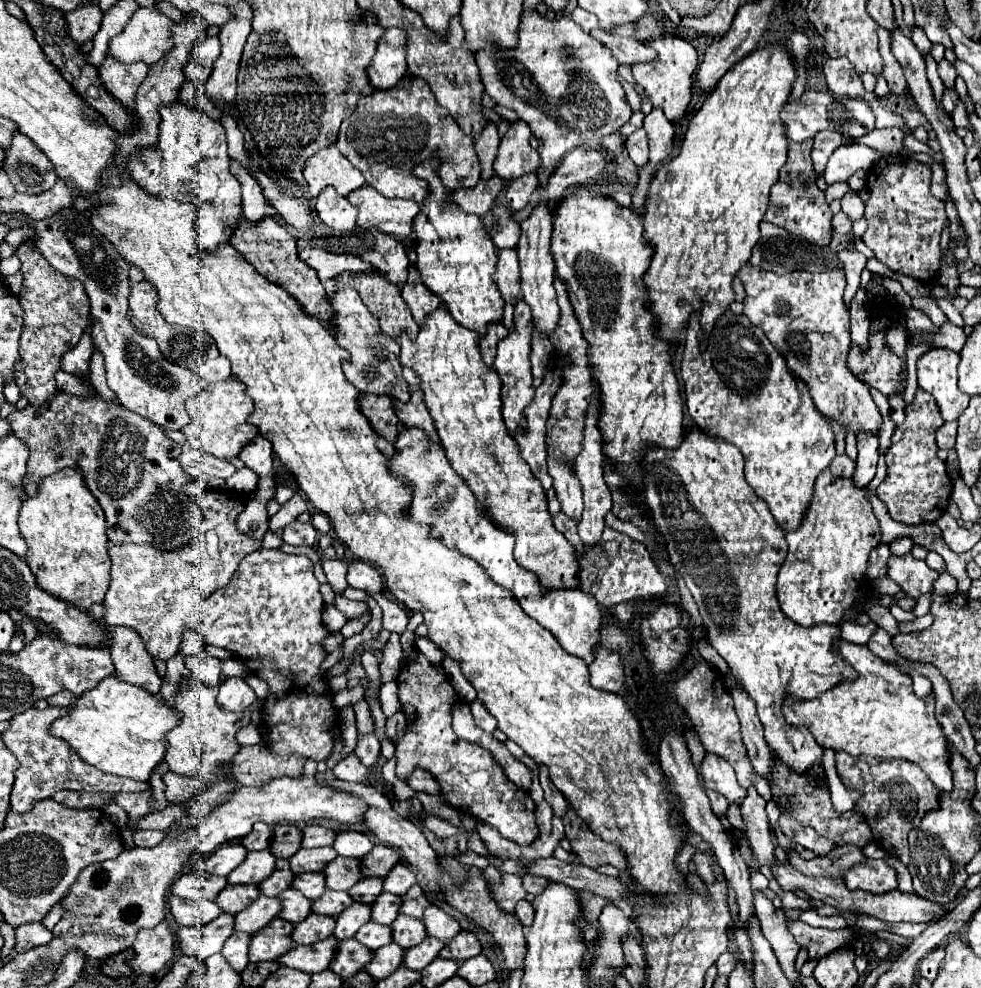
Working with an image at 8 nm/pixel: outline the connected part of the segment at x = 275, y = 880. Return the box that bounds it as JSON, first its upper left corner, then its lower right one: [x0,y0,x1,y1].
[259,859,293,897]

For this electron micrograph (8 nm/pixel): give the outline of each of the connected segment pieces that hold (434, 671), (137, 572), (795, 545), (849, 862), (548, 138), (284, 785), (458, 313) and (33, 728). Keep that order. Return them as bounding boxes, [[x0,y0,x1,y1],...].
[[397,653,539,845],[103,489,261,661],[777,471,881,627],[789,845,865,879],[477,11,631,187],[199,759,369,851],[413,157,505,339],[3,707,149,813]]

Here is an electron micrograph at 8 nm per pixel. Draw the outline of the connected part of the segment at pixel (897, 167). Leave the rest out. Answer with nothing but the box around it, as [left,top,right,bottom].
[863,155,947,281]

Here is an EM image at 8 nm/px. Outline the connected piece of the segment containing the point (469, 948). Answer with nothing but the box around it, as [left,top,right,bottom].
[439,931,481,961]

